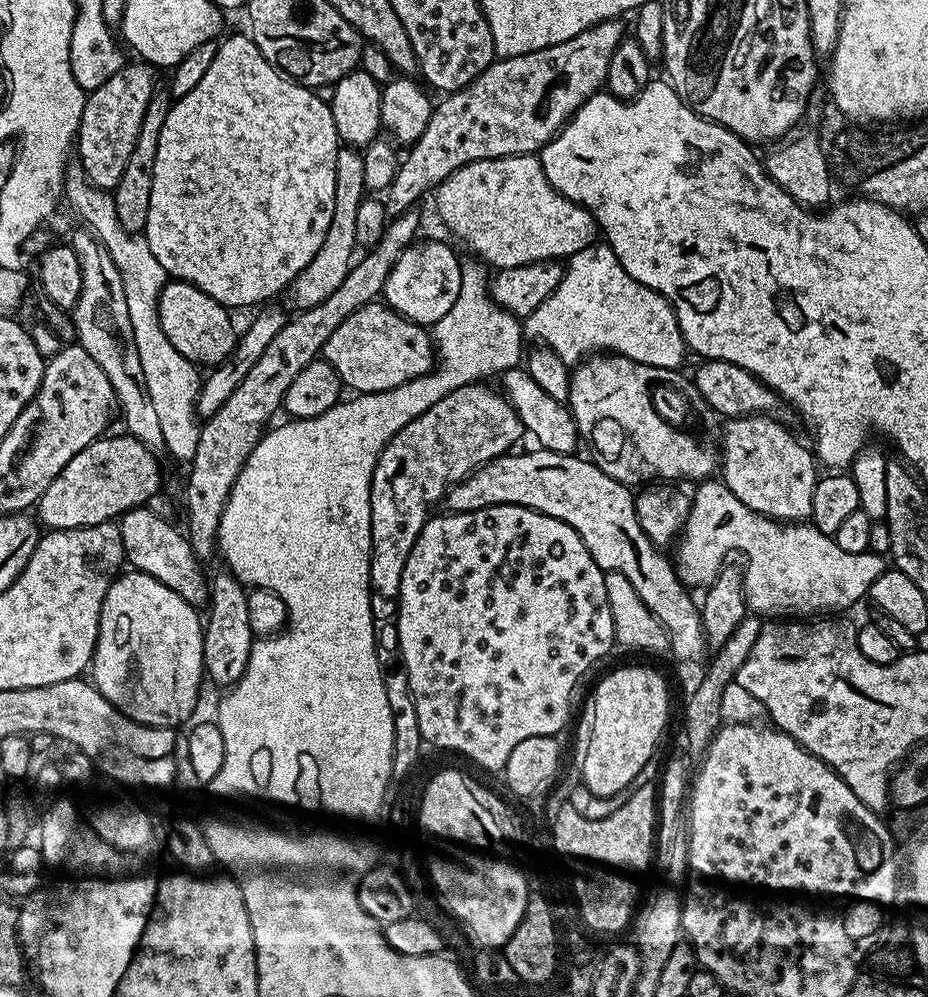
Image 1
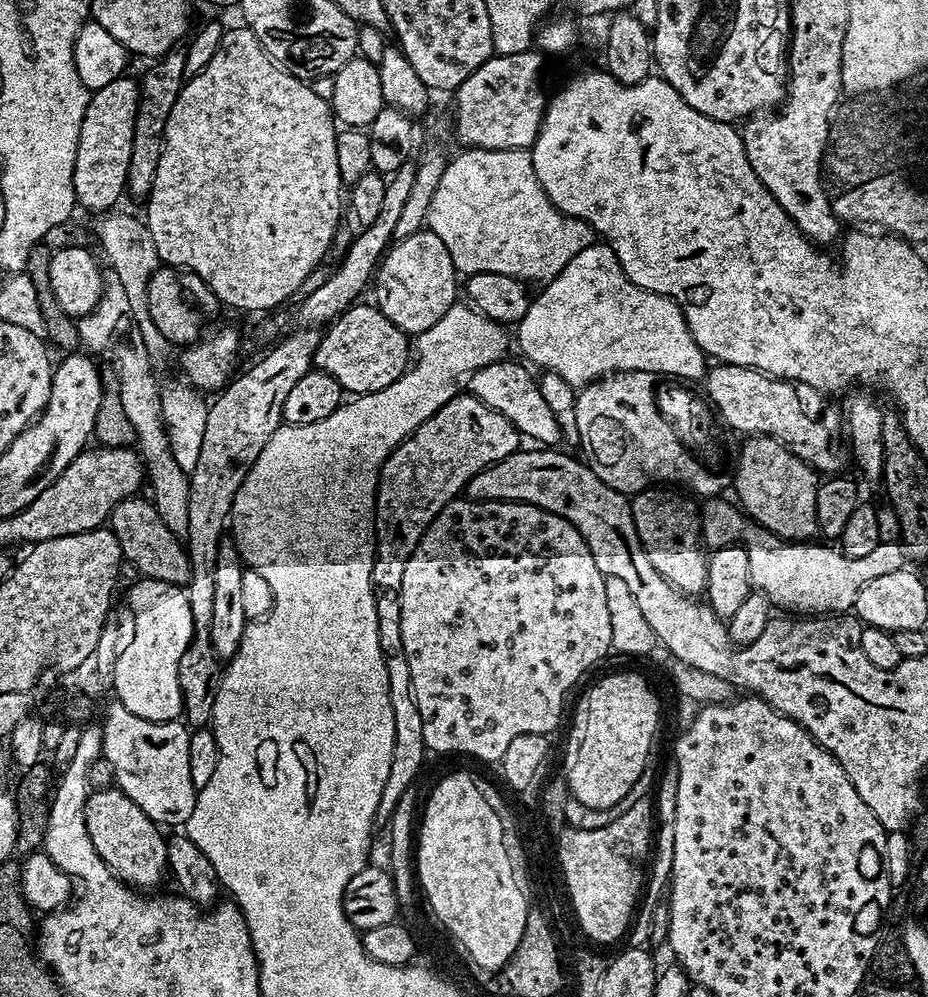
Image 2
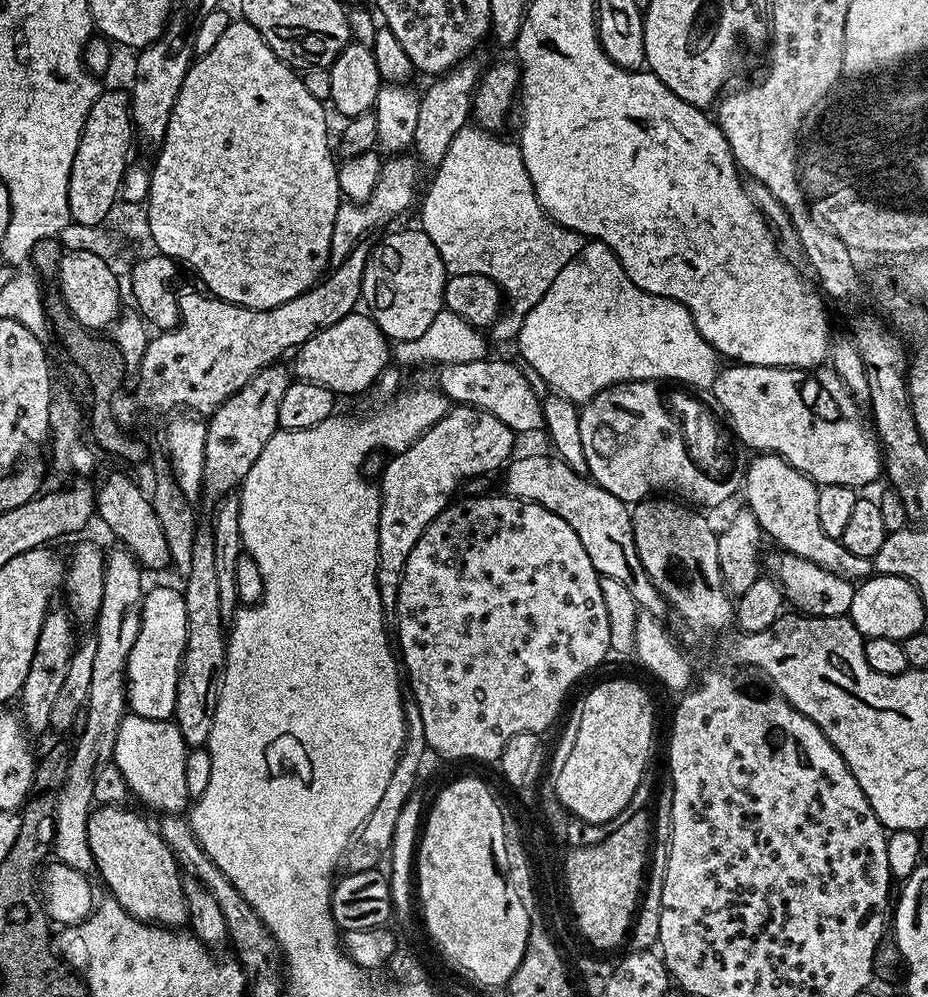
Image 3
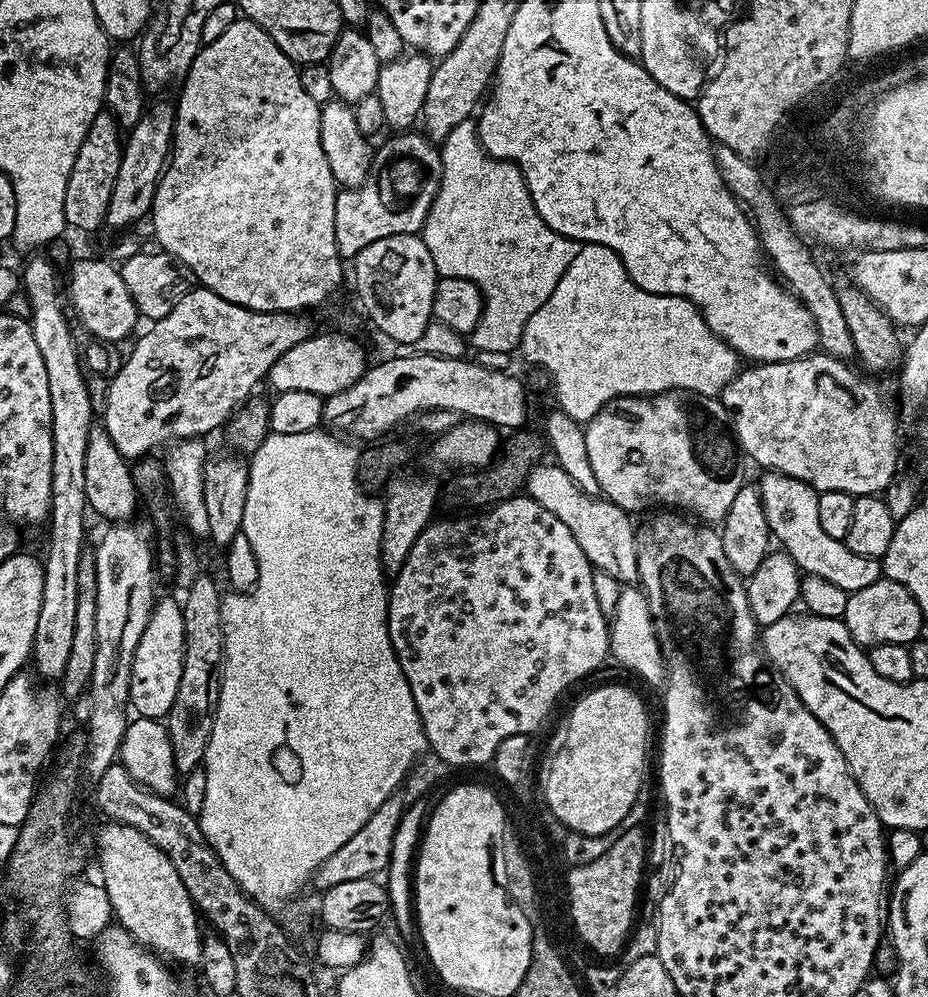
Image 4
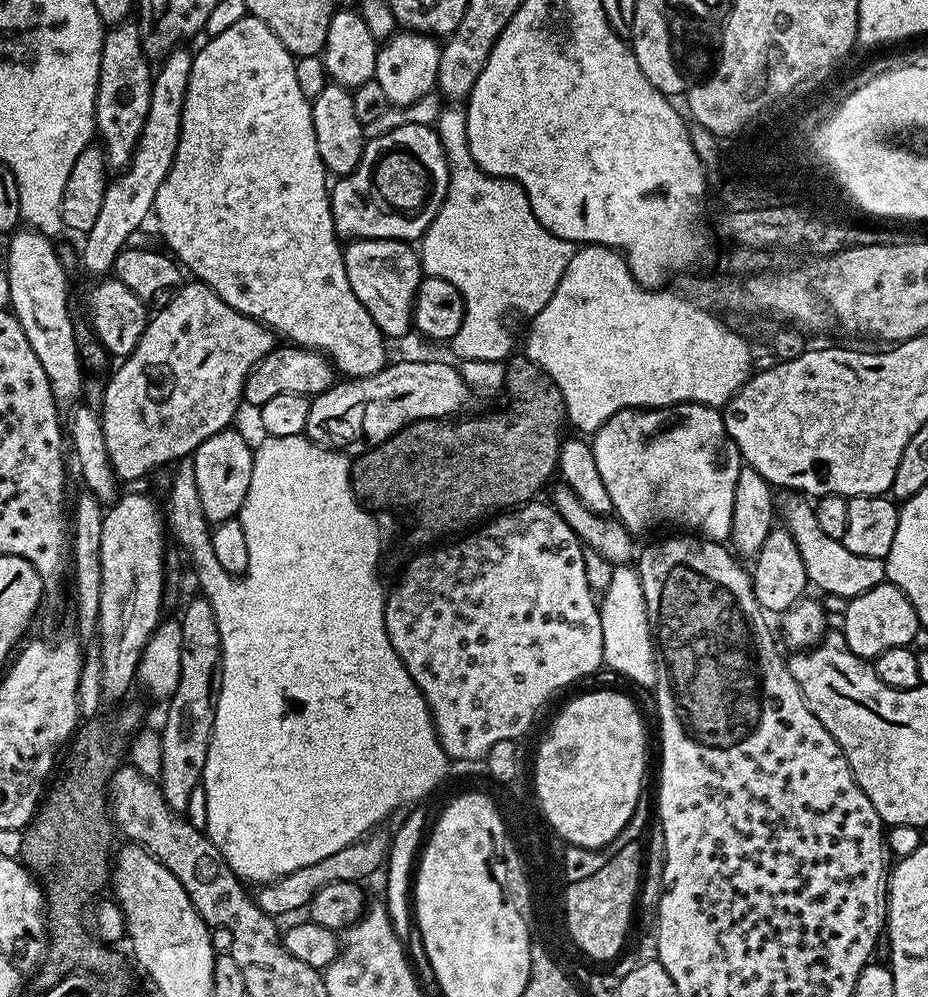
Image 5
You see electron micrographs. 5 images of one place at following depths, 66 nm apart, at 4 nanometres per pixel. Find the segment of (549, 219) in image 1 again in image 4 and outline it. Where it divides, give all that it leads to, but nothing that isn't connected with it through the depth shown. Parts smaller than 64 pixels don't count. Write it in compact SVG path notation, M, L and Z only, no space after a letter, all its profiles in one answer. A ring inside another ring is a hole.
M474 118L454 126L438 149L441 183L420 235L426 242L439 277L458 277L479 286L484 309L478 326L470 334L471 347L473 344L476 349L488 354L514 352L520 345L530 314L534 314L550 298L566 267L580 253L581 243L546 226L534 206L520 168L512 161L495 160L485 152L476 136Z

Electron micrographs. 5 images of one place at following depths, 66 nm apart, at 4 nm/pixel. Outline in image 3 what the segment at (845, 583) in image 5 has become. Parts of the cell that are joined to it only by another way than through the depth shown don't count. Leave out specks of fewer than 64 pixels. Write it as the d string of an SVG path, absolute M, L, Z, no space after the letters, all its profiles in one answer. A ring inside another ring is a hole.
M756 454L747 461L744 469L742 497L747 511L754 514L760 523L760 531L765 537L776 540L780 550L794 554L798 558L806 558L822 570L830 570L834 574L844 576L853 582L863 581L873 575L871 559L867 556L850 554L846 546L834 538L826 538L822 534L822 526L818 523L818 485L806 474L794 470L790 462L780 456Z

